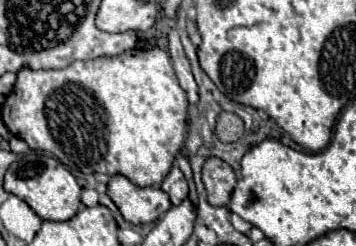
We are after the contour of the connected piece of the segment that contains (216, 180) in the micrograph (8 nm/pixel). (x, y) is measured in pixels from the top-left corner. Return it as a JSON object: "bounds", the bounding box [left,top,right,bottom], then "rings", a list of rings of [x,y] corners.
{"bounds":[202,157,236,205],"rings":[[[208,157],[202,167],[202,181],[208,191],[210,205],[228,205],[232,189],[236,187],[236,175],[226,161],[218,157]]]}

